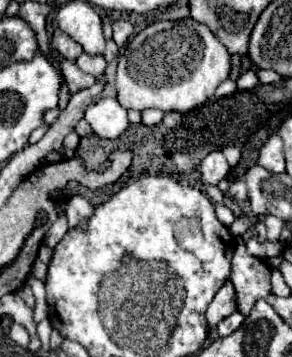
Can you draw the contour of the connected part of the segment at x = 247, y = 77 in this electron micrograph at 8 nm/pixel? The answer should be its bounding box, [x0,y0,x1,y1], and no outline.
[236,69,260,89]

